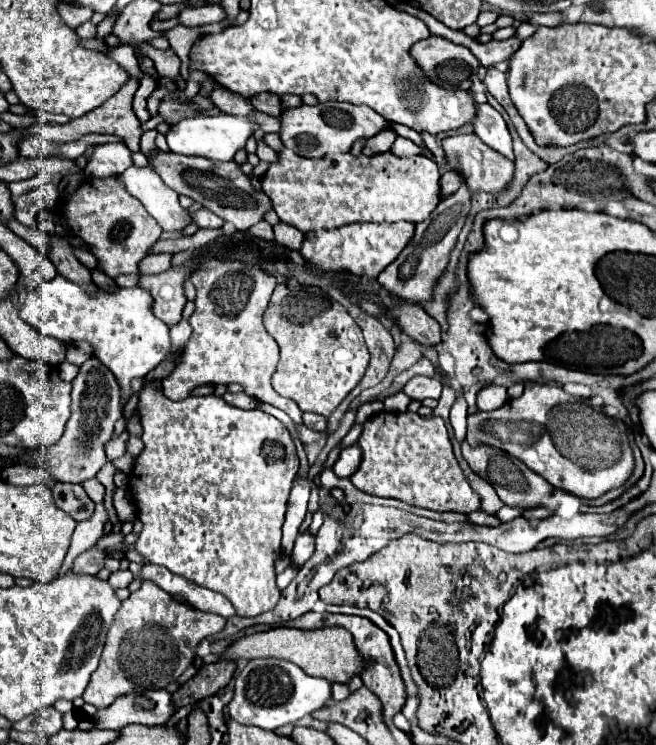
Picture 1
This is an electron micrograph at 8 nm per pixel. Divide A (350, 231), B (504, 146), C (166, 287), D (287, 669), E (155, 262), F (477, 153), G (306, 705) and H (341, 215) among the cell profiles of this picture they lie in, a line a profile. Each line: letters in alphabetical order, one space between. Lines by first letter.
A
B
C
D G
E
F
H

